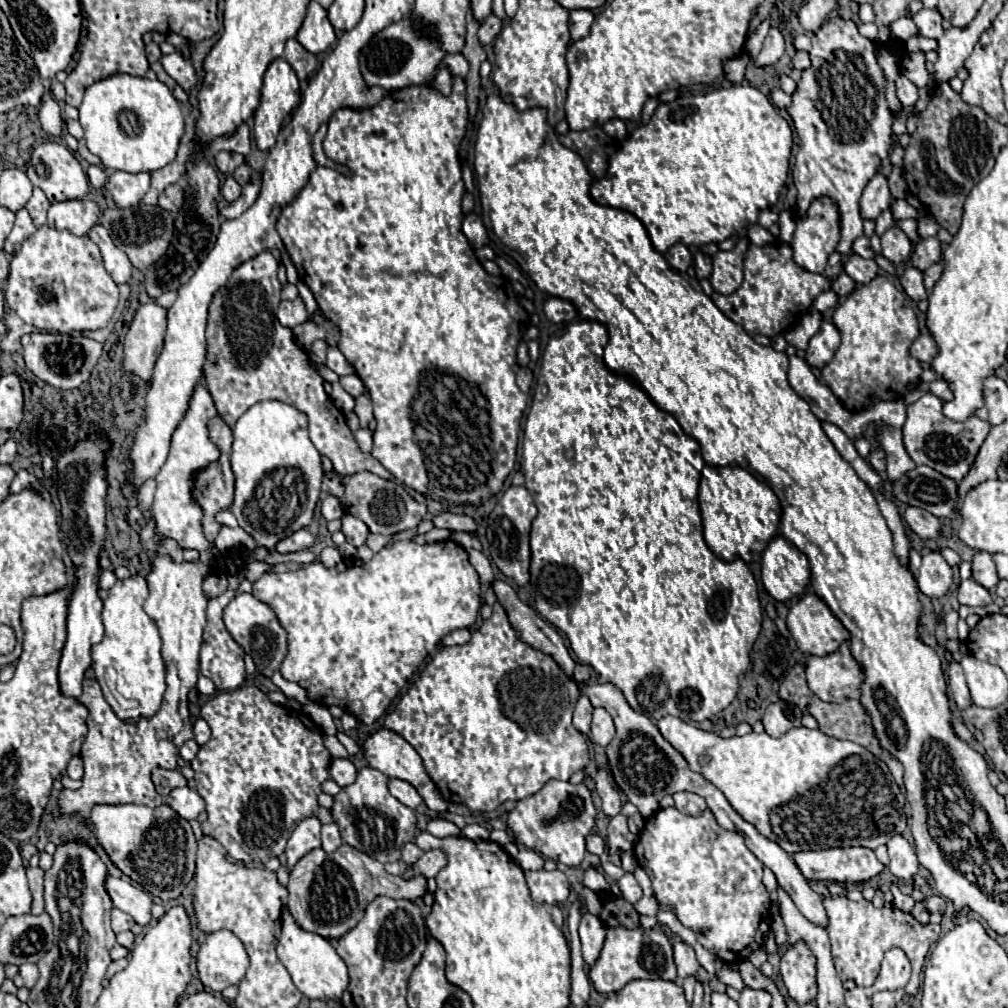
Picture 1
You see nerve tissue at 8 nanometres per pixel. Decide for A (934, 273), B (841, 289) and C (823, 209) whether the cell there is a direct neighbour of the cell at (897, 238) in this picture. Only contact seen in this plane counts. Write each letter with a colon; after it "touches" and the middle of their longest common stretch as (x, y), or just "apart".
A: apart
B: apart
C: apart

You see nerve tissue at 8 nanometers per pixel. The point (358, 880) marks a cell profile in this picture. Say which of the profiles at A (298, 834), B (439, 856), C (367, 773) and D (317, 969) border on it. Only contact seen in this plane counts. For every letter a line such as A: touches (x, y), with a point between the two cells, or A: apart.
A: touches (303, 856)
B: touches (414, 876)
C: touches (364, 852)
D: touches (305, 929)

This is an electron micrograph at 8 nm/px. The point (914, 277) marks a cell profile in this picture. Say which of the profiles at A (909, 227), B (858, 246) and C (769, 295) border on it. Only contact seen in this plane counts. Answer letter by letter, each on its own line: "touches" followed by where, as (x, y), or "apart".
A: apart
B: apart
C: apart

